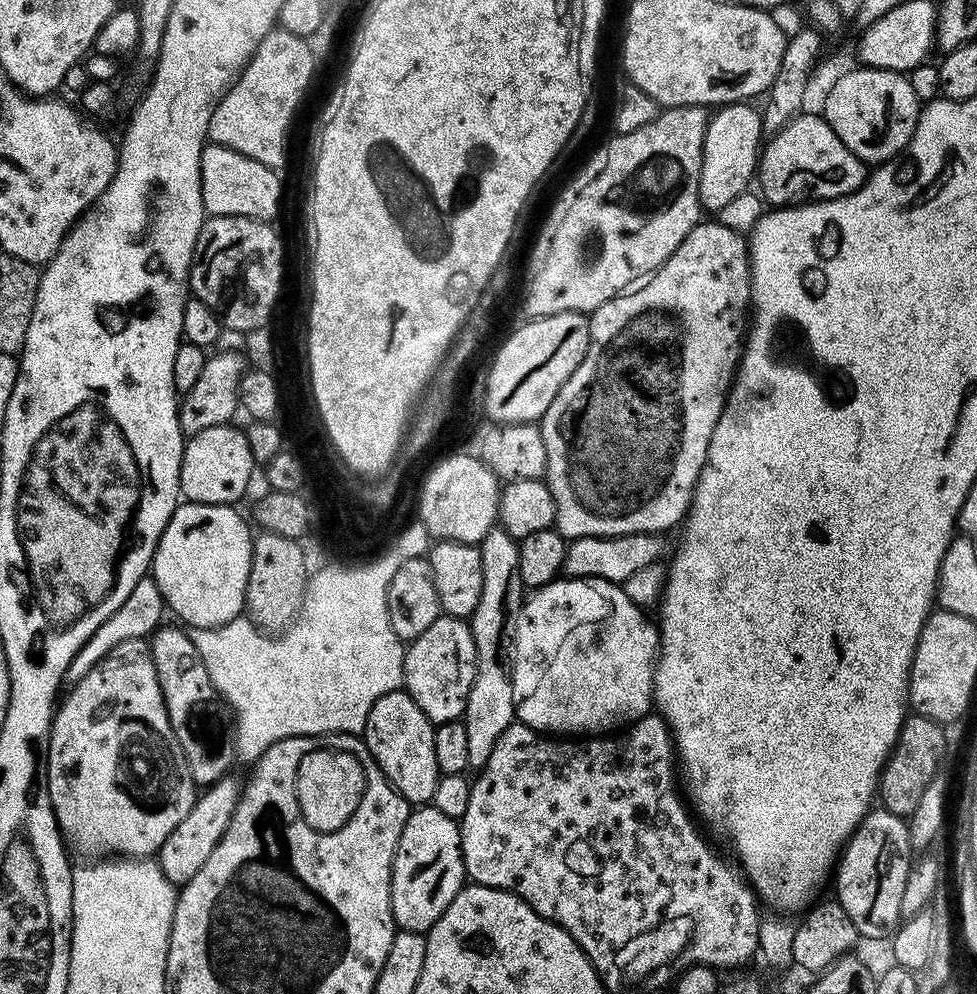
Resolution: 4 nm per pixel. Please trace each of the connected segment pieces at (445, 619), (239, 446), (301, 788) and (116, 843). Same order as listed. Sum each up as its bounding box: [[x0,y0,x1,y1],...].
[[403,615,476,725],[180,423,254,506],[292,746,370,832],[46,639,198,858]]

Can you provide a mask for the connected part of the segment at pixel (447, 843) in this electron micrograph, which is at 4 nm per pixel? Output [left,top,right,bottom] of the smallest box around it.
[392,806,465,934]

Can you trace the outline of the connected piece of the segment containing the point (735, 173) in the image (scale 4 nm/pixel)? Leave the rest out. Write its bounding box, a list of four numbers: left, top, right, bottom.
[700,102,764,212]

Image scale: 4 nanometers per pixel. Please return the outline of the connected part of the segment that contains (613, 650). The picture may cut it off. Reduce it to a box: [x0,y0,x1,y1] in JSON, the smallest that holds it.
[510,578,660,734]

